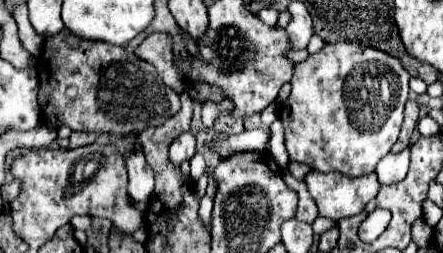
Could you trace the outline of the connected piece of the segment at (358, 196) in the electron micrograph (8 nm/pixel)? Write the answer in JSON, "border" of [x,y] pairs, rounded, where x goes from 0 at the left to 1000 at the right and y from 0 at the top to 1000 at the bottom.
{"border":[[[700,676],[686,715],[722,826],[722,850],[754,874],[808,850],[858,747],[849,684],[777,700],[772,684]]]}

